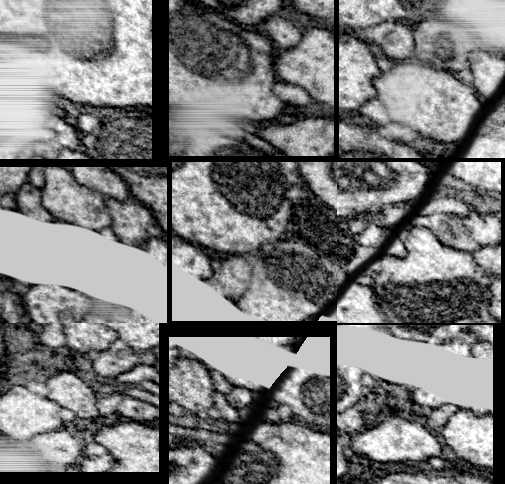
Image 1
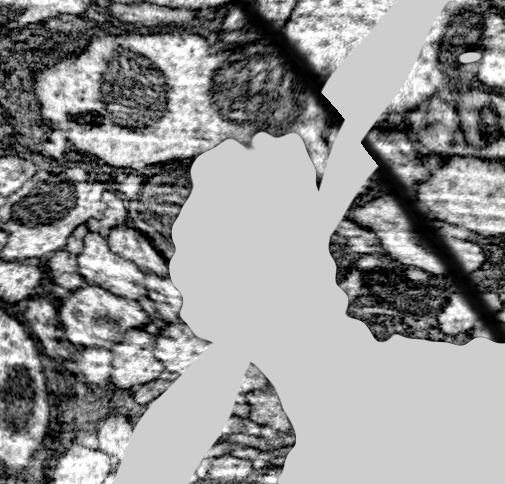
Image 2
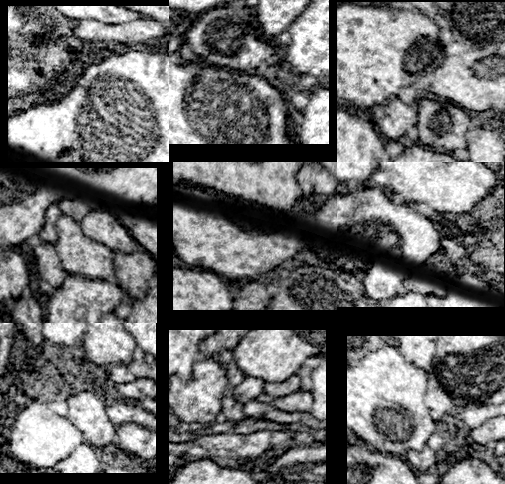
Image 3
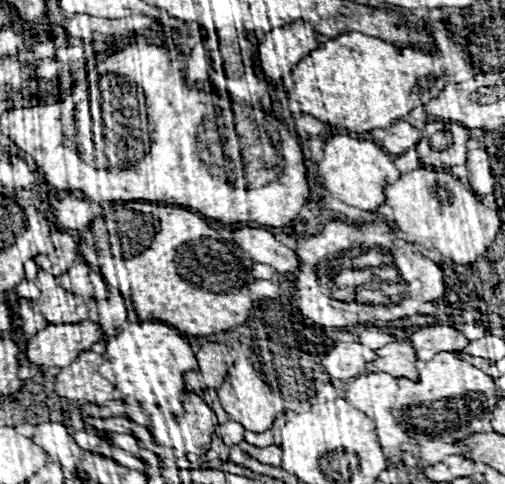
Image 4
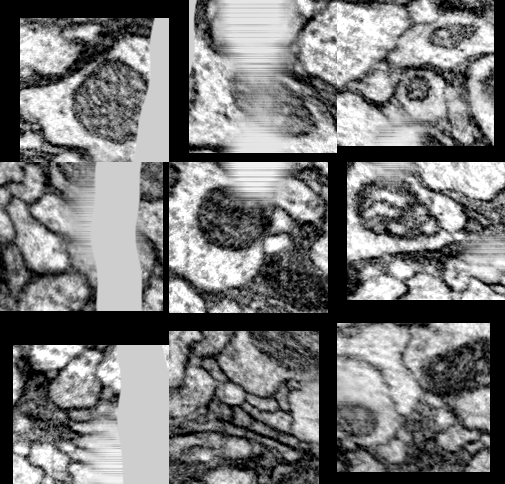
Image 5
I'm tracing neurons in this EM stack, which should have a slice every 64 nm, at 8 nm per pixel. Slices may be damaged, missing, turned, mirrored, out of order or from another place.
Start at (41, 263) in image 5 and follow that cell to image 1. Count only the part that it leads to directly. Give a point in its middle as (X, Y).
(67, 201)

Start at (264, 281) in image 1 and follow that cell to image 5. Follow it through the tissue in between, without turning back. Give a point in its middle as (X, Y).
(246, 364)

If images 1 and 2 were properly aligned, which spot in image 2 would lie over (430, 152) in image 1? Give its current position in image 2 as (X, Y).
(471, 240)

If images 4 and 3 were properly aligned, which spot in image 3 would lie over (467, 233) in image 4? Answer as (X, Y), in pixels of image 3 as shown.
(469, 191)

